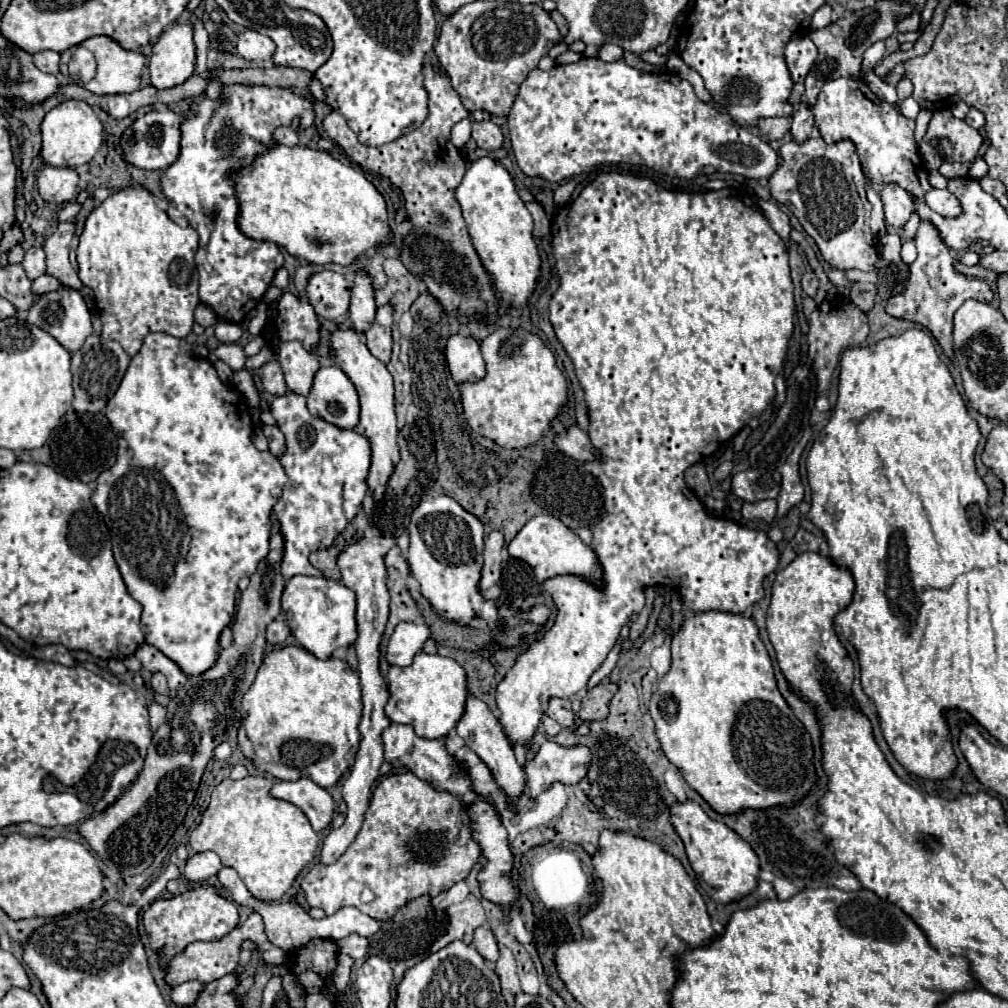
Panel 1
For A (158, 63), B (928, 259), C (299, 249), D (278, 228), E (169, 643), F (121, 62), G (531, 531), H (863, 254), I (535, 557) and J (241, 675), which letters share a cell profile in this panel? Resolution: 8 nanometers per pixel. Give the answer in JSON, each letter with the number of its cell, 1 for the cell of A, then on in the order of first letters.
{"A":1,"B":2,"C":3,"D":3,"E":4,"F":5,"G":6,"H":7,"I":6,"J":8}

